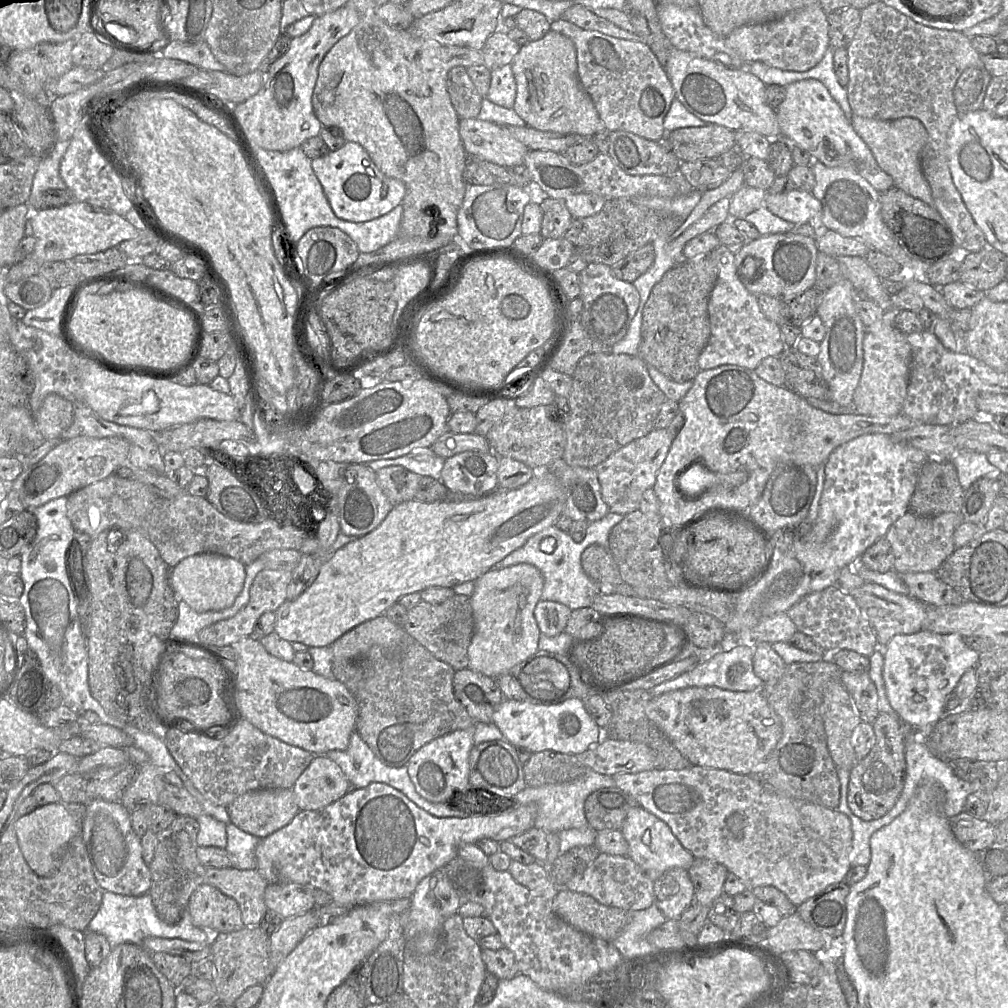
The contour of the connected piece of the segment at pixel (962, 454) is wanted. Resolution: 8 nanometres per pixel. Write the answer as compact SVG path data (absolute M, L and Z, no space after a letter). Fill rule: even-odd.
M957 450L950 461L956 468L959 483L967 490L973 482L981 477L993 477L1000 471L987 460L986 454Z

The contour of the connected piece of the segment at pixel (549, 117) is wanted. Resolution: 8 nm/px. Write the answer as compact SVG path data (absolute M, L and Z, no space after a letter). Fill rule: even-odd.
M550 30L541 39L529 41L521 46L511 67L517 86L513 109L528 127L583 137L607 130L591 97L579 82L576 49L565 35Z

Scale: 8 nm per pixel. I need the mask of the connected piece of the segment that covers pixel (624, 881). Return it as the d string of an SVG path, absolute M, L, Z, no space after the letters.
M599 853L585 871L571 879L566 889L593 897L603 905L639 911L654 903L654 881L628 856Z

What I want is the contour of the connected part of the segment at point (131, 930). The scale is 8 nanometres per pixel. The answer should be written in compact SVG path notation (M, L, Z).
M104 891L101 906L86 931L104 935L112 948L122 943L141 945L146 937L179 938L191 942L206 943L210 947L215 939L215 934L193 924L188 907L178 923L170 925L162 921L157 915L149 893L135 897Z

